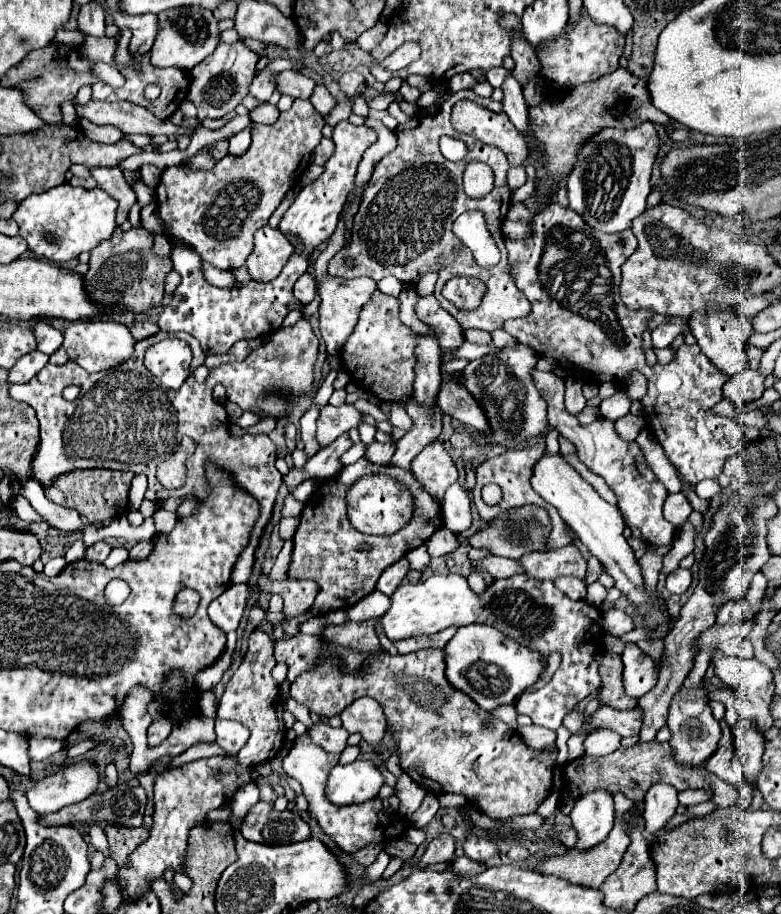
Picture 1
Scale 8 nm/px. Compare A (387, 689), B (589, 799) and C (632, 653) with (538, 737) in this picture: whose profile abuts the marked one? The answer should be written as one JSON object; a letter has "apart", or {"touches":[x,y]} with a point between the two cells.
{"A":{"touches":[530,745]},"B":"apart","C":"apart"}

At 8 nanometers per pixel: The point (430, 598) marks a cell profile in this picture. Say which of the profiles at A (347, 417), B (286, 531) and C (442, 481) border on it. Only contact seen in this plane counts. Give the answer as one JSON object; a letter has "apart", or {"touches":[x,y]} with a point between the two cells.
{"A":"apart","B":"apart","C":"apart"}

